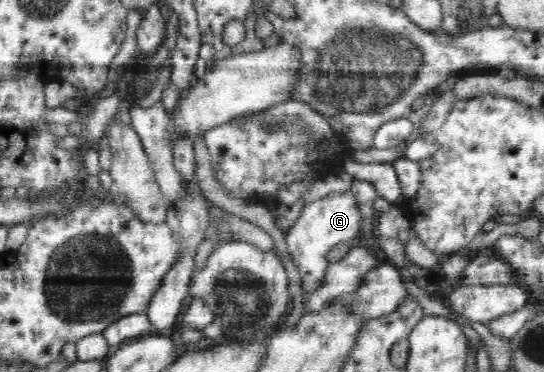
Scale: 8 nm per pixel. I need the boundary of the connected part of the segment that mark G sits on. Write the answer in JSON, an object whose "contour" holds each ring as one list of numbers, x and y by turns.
{"contour":[[352,191,331,192,303,208,294,225,287,230,286,249,292,257,302,278,304,293,312,294,322,284,323,274,328,268,326,253,332,245,340,243,355,243,362,234,362,213,358,201]]}

